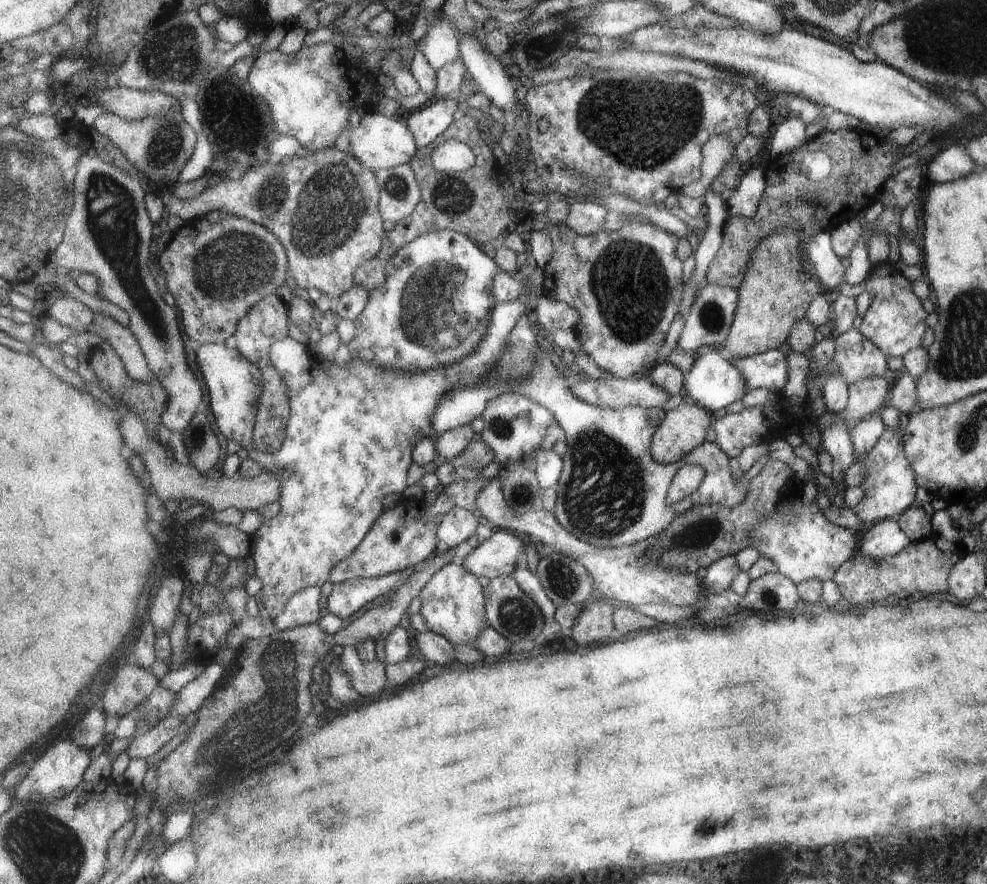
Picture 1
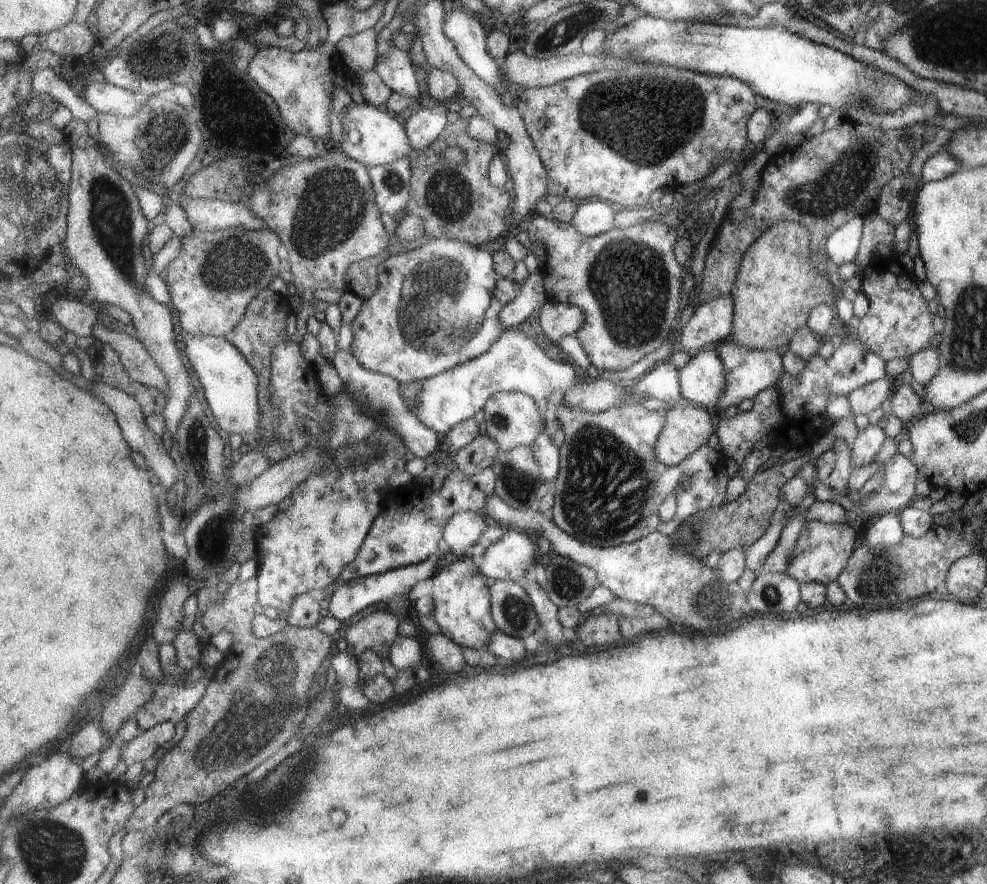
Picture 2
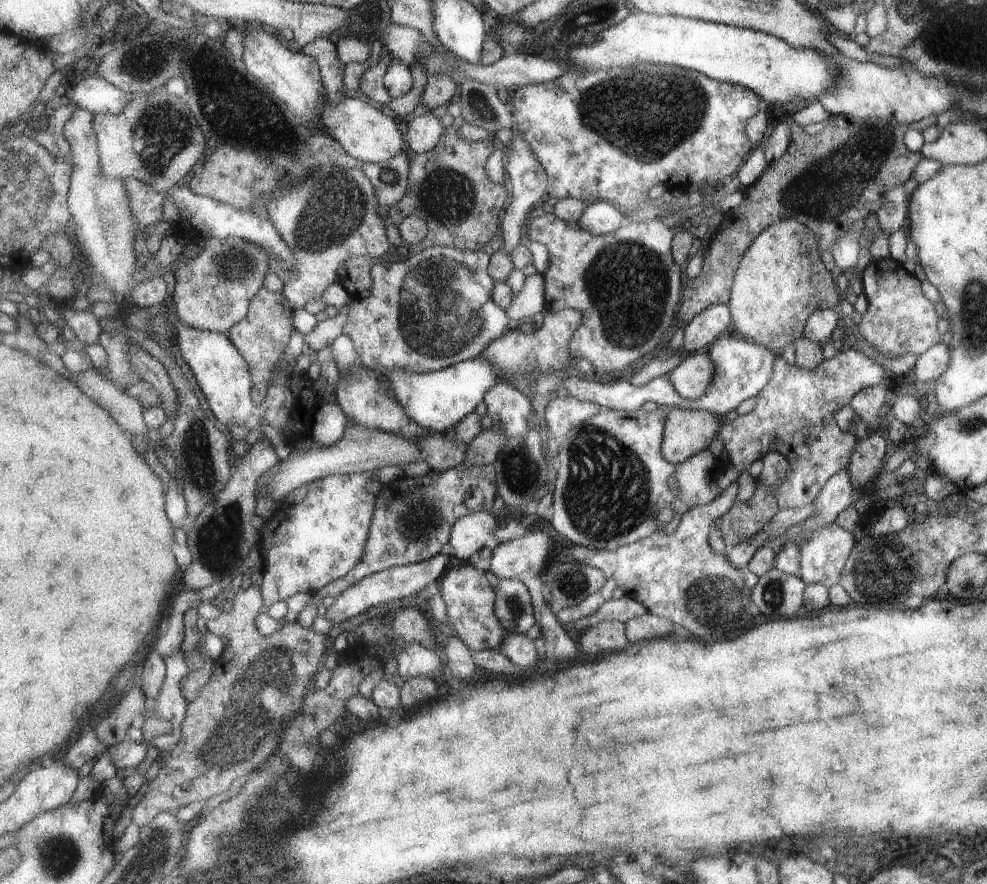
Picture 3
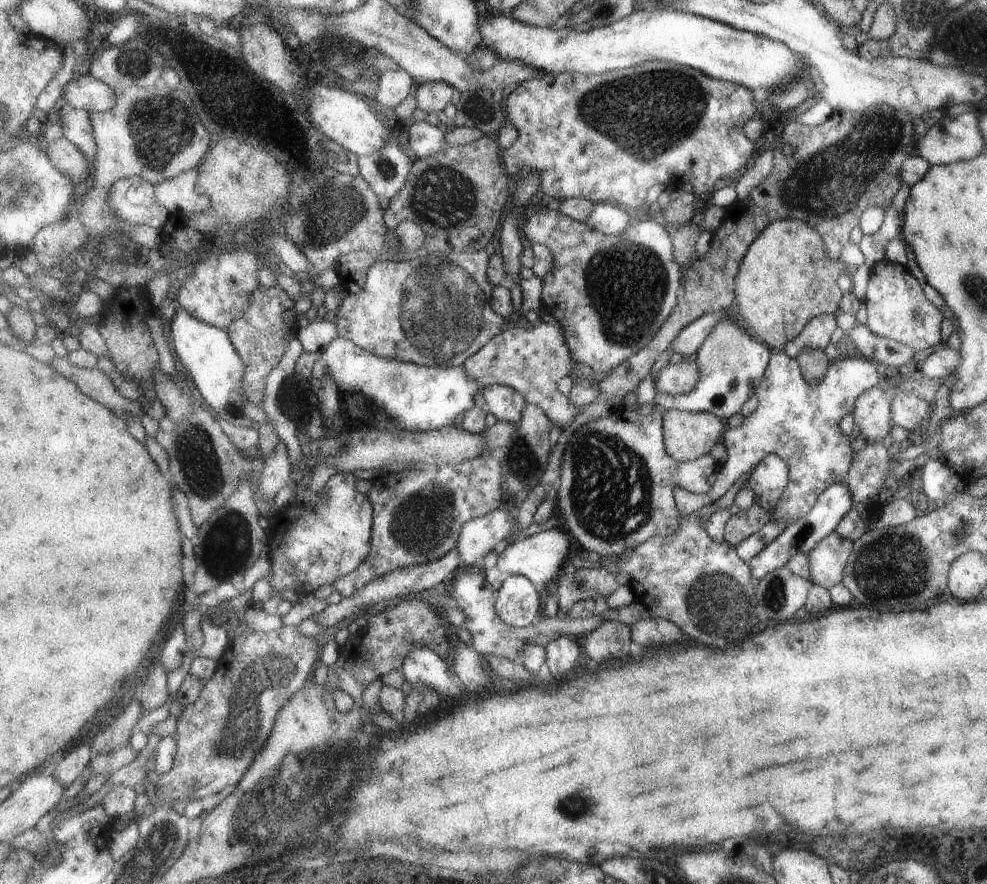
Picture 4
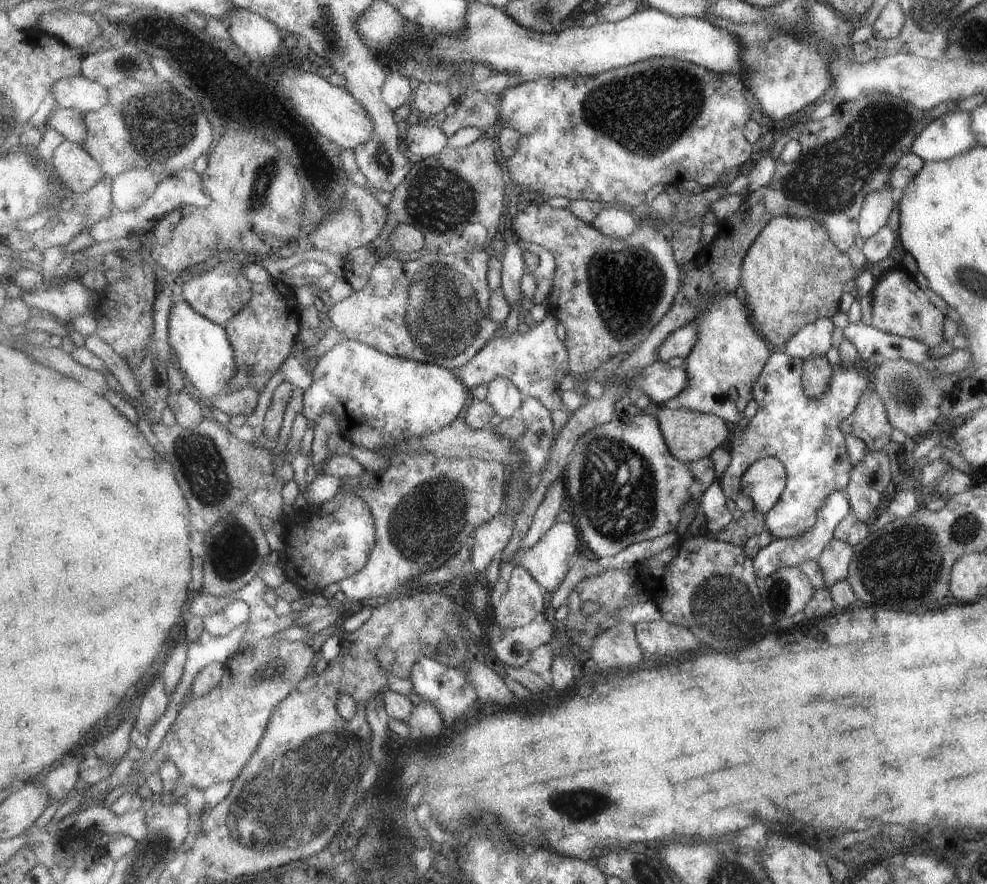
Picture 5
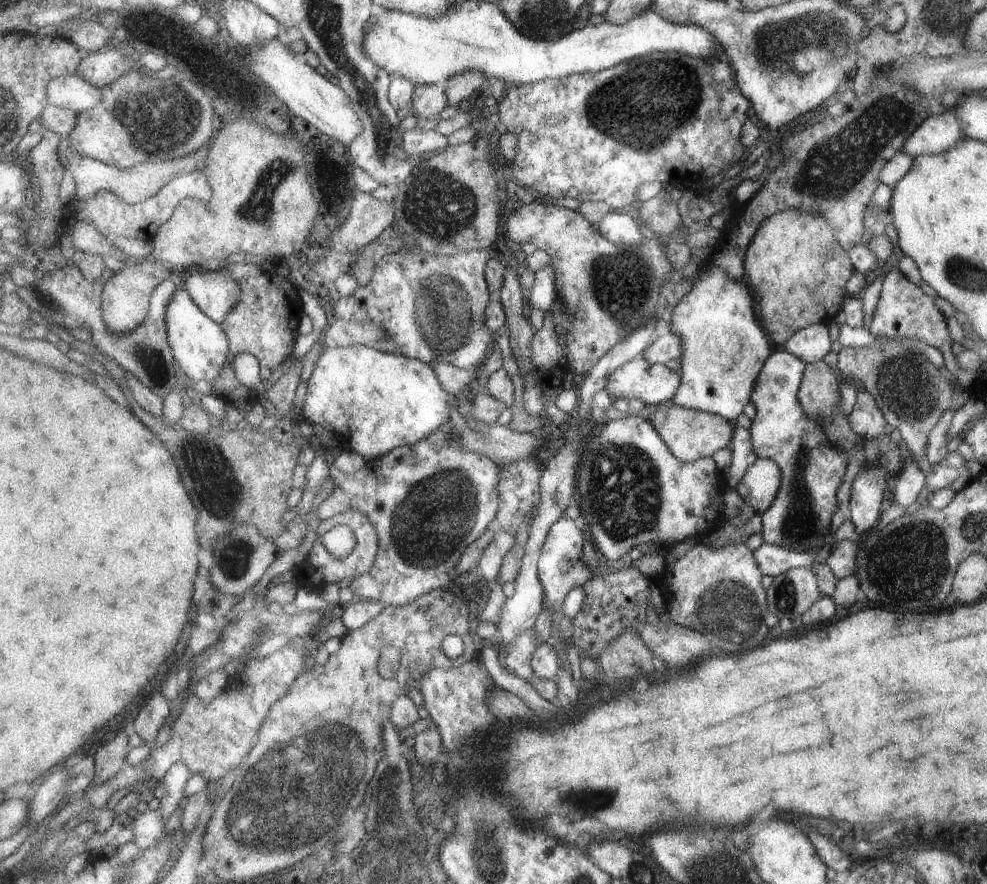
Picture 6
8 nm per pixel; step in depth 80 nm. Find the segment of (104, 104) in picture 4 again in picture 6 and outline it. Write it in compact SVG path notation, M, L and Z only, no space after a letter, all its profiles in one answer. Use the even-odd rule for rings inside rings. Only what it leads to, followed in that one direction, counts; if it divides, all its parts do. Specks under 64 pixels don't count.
M77 74L54 78L49 84L48 104L69 108L76 113L96 107L101 99L101 88Z

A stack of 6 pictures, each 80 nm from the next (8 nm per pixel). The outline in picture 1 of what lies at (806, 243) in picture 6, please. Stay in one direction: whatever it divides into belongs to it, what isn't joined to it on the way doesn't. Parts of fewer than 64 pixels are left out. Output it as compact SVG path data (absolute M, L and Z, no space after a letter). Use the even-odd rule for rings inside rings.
M797 229L775 231L765 237L751 253L746 275L738 288L737 312L723 346L722 355L734 358L758 355L788 342L796 323L805 318L806 310L815 297L827 296L828 289L815 276L807 275L799 263L801 240Z

